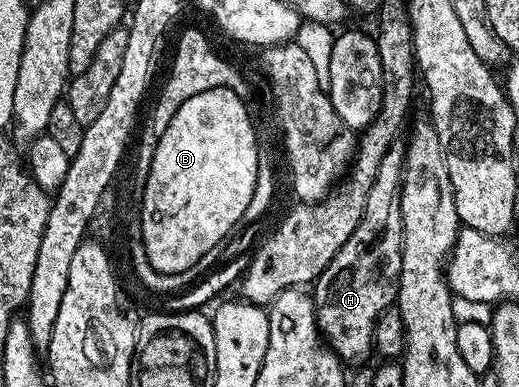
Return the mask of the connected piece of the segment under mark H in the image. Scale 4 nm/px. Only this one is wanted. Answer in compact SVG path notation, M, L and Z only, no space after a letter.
M397 142L391 144L386 150L386 154L382 158L382 162L378 166L378 174L374 178L374 186L370 186L370 194L366 194L366 210L362 210L362 218L358 222L358 226L354 230L354 234L350 234L350 238L346 238L346 242L342 246L342 250L338 250L338 254L334 254L334 258L326 266L326 270L322 270L322 274L314 281L314 303L316 306L316 324L320 328L320 335L324 338L324 343L331 348L334 355L340 357L345 365L360 364L368 355L373 355L374 341L376 338L376 323L380 315L387 308L396 304L396 293L400 291L400 271L402 270L402 250L404 249L404 231L402 230L402 206L400 205L400 179L402 178L402 168L404 166L404 149L403 143Z

